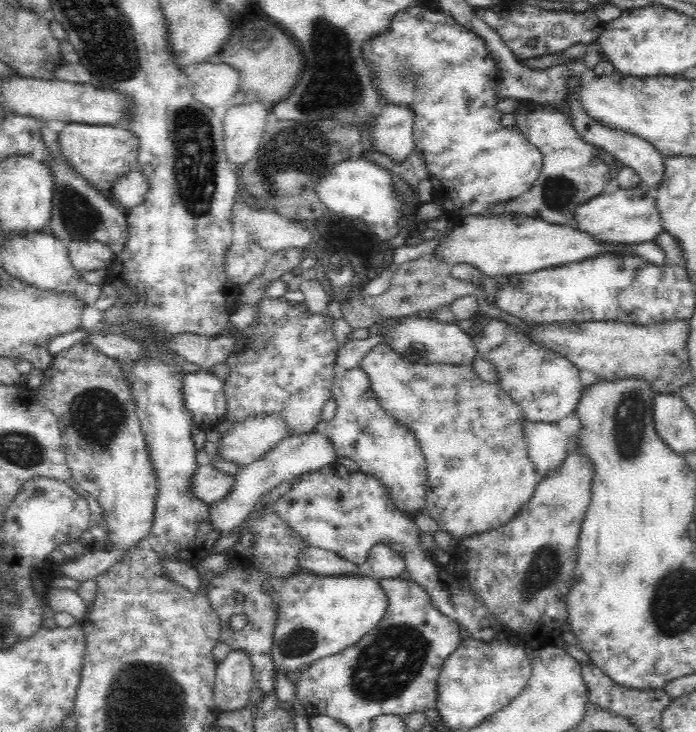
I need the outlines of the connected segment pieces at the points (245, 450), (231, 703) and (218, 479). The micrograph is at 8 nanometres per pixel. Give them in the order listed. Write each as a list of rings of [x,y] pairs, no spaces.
[[[262,413],[234,424],[221,438],[218,454],[241,468],[253,464],[278,442],[289,437],[286,421],[278,413]]]
[[[232,650],[224,660],[217,663],[215,683],[213,684],[213,699],[222,714],[250,707],[250,690],[254,687],[253,666],[250,658],[243,650]]]
[[[211,465],[198,466],[196,474],[192,476],[191,491],[196,499],[206,505],[218,504],[226,498],[234,482],[235,477],[226,475]]]

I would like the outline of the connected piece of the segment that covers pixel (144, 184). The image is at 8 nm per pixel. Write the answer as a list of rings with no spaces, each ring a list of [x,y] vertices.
[[[132,169],[122,178],[116,180],[116,184],[110,189],[109,194],[115,198],[120,208],[129,211],[142,204],[146,192],[148,192],[148,177],[142,169]]]

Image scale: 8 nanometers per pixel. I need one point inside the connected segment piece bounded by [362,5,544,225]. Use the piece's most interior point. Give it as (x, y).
(426, 61)

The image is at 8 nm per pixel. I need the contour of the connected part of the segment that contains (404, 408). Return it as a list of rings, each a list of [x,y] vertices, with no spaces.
[[[380,343],[378,346],[370,349],[370,352],[365,354],[365,357],[361,360],[360,367],[370,379],[371,391],[378,399],[380,406],[386,411],[386,414],[390,415],[398,421],[398,424],[410,428],[410,432],[414,432],[418,445],[422,448],[422,455],[427,465],[427,480],[426,482],[426,499],[427,499],[427,512],[425,518],[432,518],[437,522],[438,530],[442,532],[448,532],[455,539],[460,540],[468,538],[474,534],[488,534],[489,531],[495,528],[500,528],[503,524],[510,522],[518,512],[521,512],[522,506],[528,504],[530,498],[532,498],[536,485],[541,482],[541,478],[538,477],[534,464],[531,462],[527,445],[524,437],[523,424],[526,420],[522,414],[520,407],[512,399],[506,391],[502,390],[500,384],[494,384],[493,382],[486,382],[482,380],[472,365],[453,365],[453,364],[424,364],[418,361],[409,361],[398,356],[398,353],[394,351],[388,343]]]

